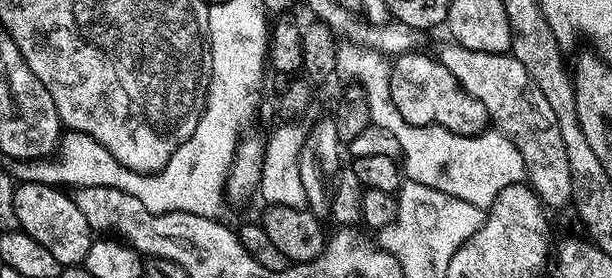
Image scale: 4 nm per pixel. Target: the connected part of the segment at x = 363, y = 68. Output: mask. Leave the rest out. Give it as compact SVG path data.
M344 46L338 50L337 66L340 74L347 77L346 80L356 79L367 93L372 124L385 127L397 136L406 178L439 189L484 210L488 210L498 193L507 185L517 184L526 178L522 154L501 132L489 129L480 135L461 135L441 126L415 126L403 121L390 95L392 62L378 51Z

